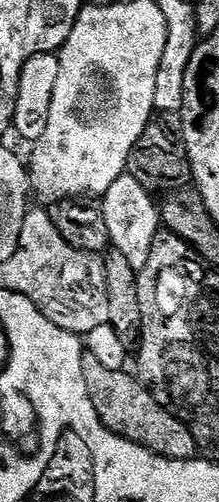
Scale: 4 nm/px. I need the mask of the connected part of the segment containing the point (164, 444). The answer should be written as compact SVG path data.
M86 350L83 352L81 369L85 377L85 389L89 389L89 397L93 401L93 409L97 409L97 417L101 417L101 421L113 433L149 449L154 455L170 459L196 458L193 433L189 433L186 425L172 411L162 407L150 389L143 386L134 374L127 375L126 370L109 369Z

